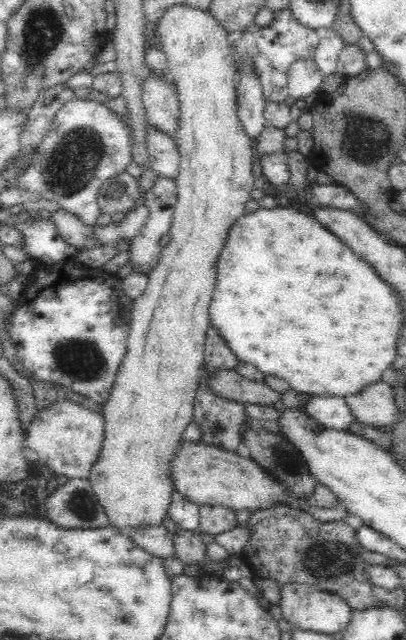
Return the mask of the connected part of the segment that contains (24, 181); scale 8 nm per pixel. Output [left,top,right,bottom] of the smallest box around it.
[16,97,132,225]

